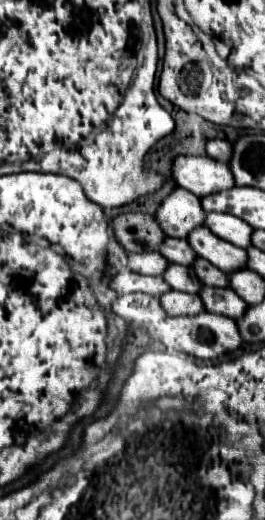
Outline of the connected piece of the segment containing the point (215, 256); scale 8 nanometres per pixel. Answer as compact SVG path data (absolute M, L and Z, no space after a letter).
M206 226L194 228L190 232L190 236L186 236L186 240L200 258L208 258L210 264L214 264L216 268L220 268L226 274L246 266L248 258L246 258L244 248L224 242L222 238L214 236Z

